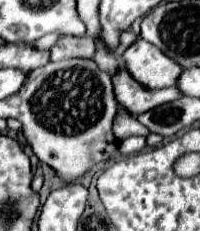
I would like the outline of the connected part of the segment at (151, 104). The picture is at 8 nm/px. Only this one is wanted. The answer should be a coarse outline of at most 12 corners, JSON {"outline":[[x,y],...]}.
{"outline":[[125,68],[111,76],[115,98],[133,116],[183,96],[177,86],[145,88]]}

